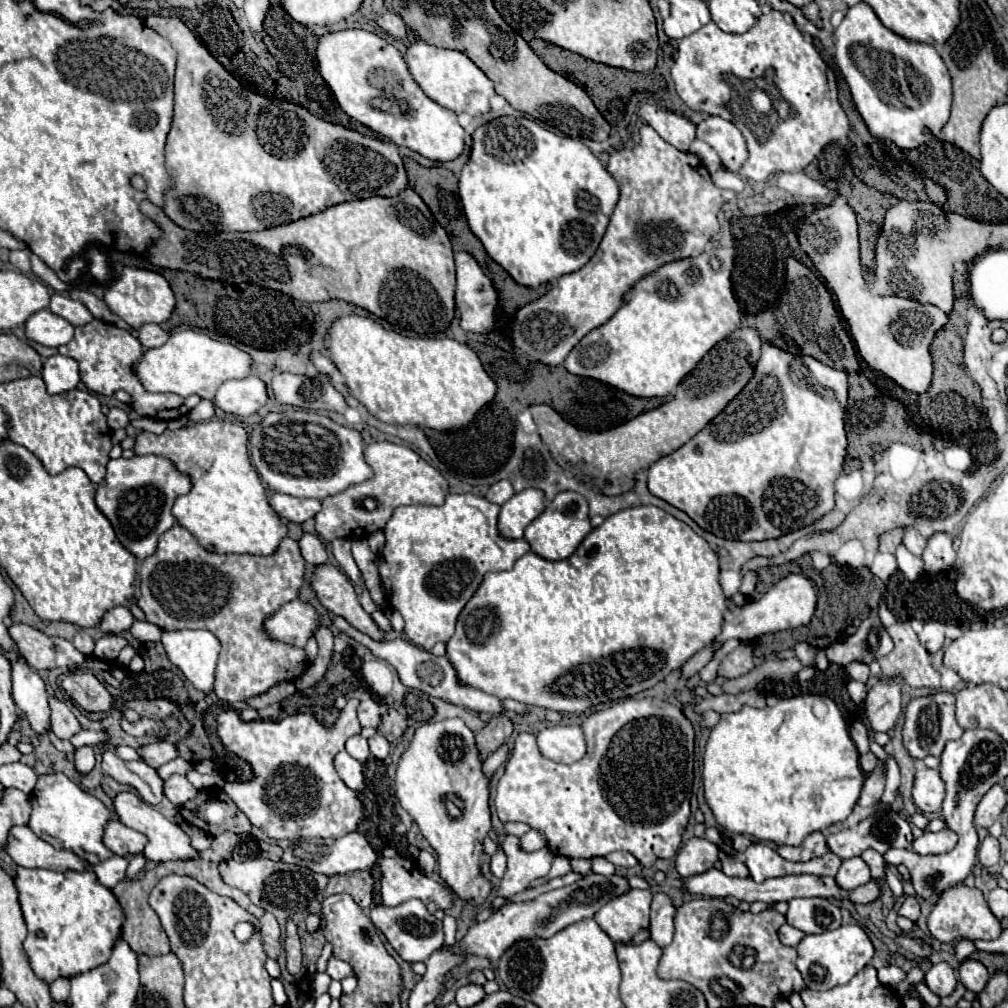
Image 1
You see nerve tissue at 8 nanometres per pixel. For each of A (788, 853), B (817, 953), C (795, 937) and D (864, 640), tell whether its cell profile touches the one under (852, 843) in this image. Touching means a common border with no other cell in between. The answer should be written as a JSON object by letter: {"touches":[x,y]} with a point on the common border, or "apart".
{"A":{"touches":[827,843]},"B":"apart","C":"apart","D":"apart"}

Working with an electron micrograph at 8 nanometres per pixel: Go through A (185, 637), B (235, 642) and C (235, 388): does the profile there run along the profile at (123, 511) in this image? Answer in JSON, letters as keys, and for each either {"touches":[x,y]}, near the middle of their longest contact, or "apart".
{"A":"apart","B":{"touches":[156,544]},"C":"apart"}

